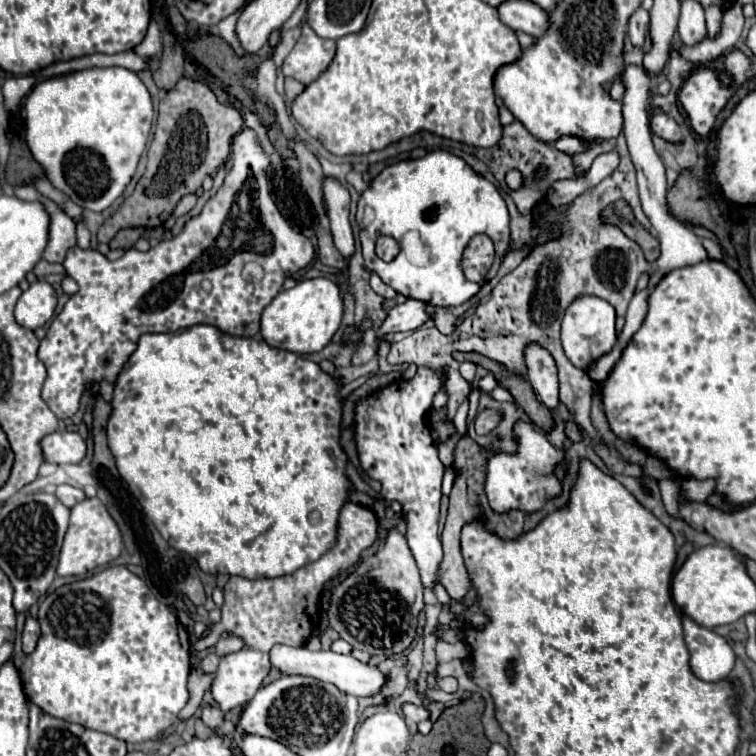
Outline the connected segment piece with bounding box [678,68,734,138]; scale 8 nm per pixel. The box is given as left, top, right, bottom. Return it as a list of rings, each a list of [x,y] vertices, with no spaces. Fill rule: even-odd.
[[[710,68],[694,70],[678,92],[678,100],[686,110],[688,122],[698,136],[708,136],[716,116],[732,96],[732,88],[724,88],[718,74]]]

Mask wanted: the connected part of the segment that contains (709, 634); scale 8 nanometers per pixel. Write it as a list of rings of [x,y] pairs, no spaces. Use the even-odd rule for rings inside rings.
[[[688,616],[682,618],[682,624],[686,646],[690,650],[692,674],[704,682],[720,682],[728,678],[736,662],[730,644],[716,632],[698,626]]]

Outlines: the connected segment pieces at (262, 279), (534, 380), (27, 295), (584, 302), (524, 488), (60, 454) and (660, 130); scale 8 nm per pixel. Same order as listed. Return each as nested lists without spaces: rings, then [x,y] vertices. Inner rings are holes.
[[[244,128],[232,140],[232,170],[226,174],[224,184],[216,196],[204,204],[202,212],[184,224],[182,234],[158,242],[148,252],[130,248],[114,262],[92,248],[82,250],[80,246],[72,246],[68,250],[64,268],[68,270],[68,276],[78,282],[80,290],[70,296],[62,312],[52,320],[46,338],[38,348],[38,358],[46,366],[42,400],[58,418],[72,418],[78,412],[80,396],[90,382],[100,382],[102,378],[114,382],[116,374],[136,348],[138,338],[146,332],[174,332],[186,326],[212,324],[232,336],[258,336],[262,310],[282,290],[284,280],[306,268],[314,258],[312,242],[290,228],[272,200],[268,164],[270,158],[260,148],[256,134],[250,128]],[[254,270],[260,272],[258,278],[254,276]]]
[[[530,342],[524,350],[524,362],[528,370],[528,380],[538,400],[548,408],[558,406],[558,368],[552,354],[544,350],[540,344]]]
[[[34,282],[16,302],[14,318],[20,326],[28,330],[36,330],[44,326],[56,310],[56,292],[48,282]]]
[[[580,296],[572,306],[568,306],[564,320],[562,320],[562,346],[568,360],[582,370],[588,370],[600,356],[608,354],[616,344],[616,312],[614,308],[596,296]]]
[[[516,422],[516,434],[520,436],[518,454],[510,456],[506,452],[498,452],[488,460],[488,476],[486,476],[486,496],[490,500],[492,510],[506,512],[512,508],[520,508],[526,514],[540,510],[550,496],[560,494],[560,480],[554,476],[556,464],[564,458],[564,452],[554,448],[542,432],[536,432],[526,422]]]
[[[52,432],[40,440],[42,456],[52,464],[76,464],[86,456],[86,442],[78,432]]]
[[[654,114],[648,124],[650,124],[652,134],[658,134],[670,142],[682,142],[684,140],[680,126],[674,122],[674,118],[670,118],[666,114]]]

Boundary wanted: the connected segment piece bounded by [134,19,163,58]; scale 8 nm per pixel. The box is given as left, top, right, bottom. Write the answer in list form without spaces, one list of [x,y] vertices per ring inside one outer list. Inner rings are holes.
[[[151,20],[150,26],[148,26],[148,34],[146,38],[134,48],[134,52],[142,58],[150,58],[150,56],[156,56],[163,48],[163,32],[160,28],[160,24],[157,24],[155,20]]]

